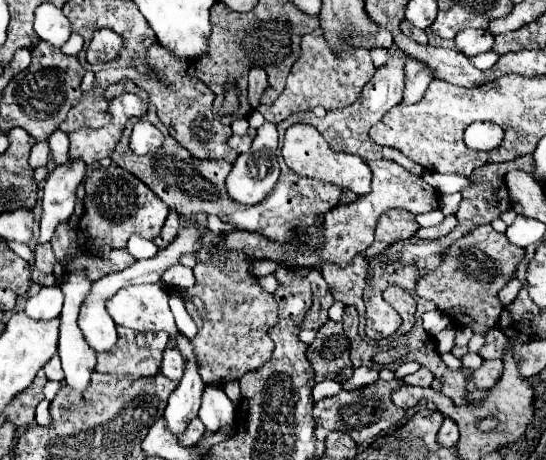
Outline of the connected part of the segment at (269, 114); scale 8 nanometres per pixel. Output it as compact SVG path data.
M315 29L313 33L303 35L301 39L301 55L293 65L293 73L287 77L287 87L279 95L273 105L261 105L259 99L265 91L267 73L263 67L251 67L248 75L248 99L251 107L258 111L269 123L281 123L289 115L297 111L307 111L311 107L347 107L361 97L361 89L371 81L375 73L375 65L371 61L371 53L361 47L339 47L337 51L331 49L327 43L323 29Z

